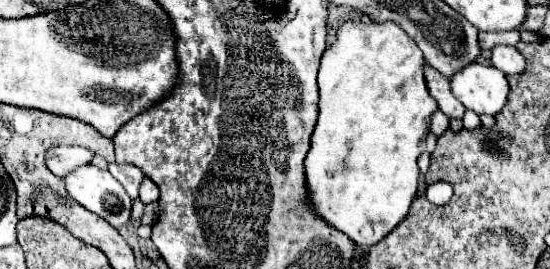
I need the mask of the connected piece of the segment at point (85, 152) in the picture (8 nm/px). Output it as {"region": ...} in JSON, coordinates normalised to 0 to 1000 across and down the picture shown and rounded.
{"region":[[[89,546],[85,584],[82,584],[82,613],[89,636],[96,636],[104,658],[122,651],[122,636],[151,613],[151,606],[165,606],[169,569],[155,546]]]}

